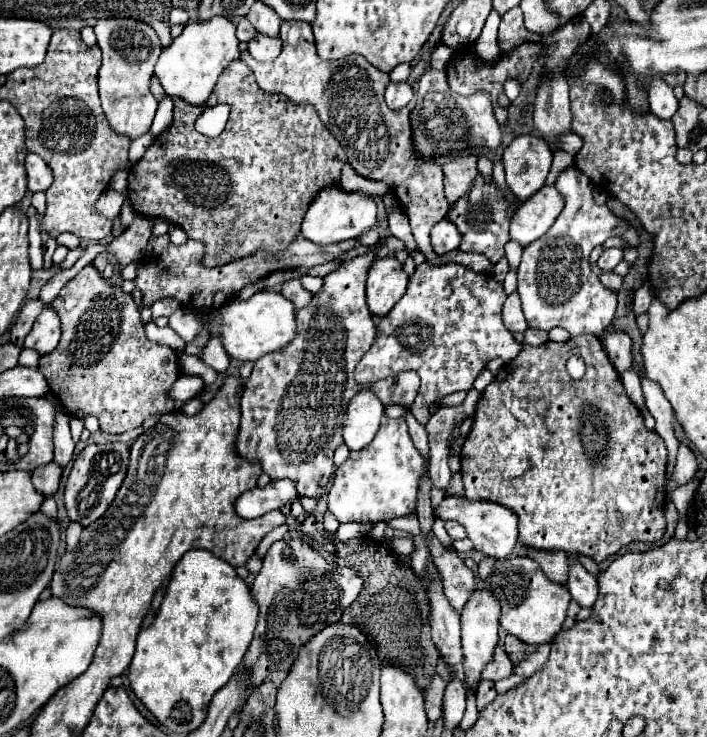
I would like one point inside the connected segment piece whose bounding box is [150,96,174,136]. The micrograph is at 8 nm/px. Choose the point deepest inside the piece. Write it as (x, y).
(163, 118)

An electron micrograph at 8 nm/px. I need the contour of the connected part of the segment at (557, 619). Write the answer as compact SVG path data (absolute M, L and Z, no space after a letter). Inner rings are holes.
M514 556L514 558L498 560L490 576L490 590L498 596L502 604L500 626L508 634L532 646L550 642L560 632L560 626L566 620L566 608L572 600L570 592L564 586L548 580L546 574L542 574L540 566L528 556Z

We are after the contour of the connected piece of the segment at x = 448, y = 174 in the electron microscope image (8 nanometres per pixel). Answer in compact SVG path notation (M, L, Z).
M476 156L446 160L442 164L444 170L444 194L448 204L454 204L462 194L466 194L478 174Z

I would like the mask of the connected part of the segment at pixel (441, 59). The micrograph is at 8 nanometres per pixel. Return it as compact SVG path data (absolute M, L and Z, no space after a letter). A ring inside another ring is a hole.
M442 44L434 46L430 50L430 68L438 68L438 70L446 68L446 64L450 62L450 56L454 56L454 50L450 50L450 48L442 46Z

